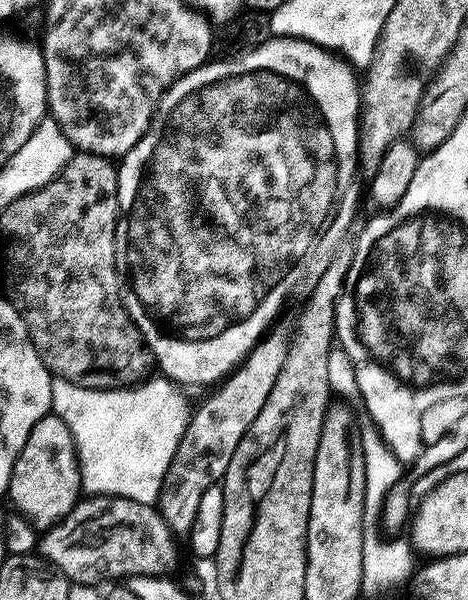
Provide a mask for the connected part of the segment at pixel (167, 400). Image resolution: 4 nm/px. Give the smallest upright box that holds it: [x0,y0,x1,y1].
[51,378,186,506]

